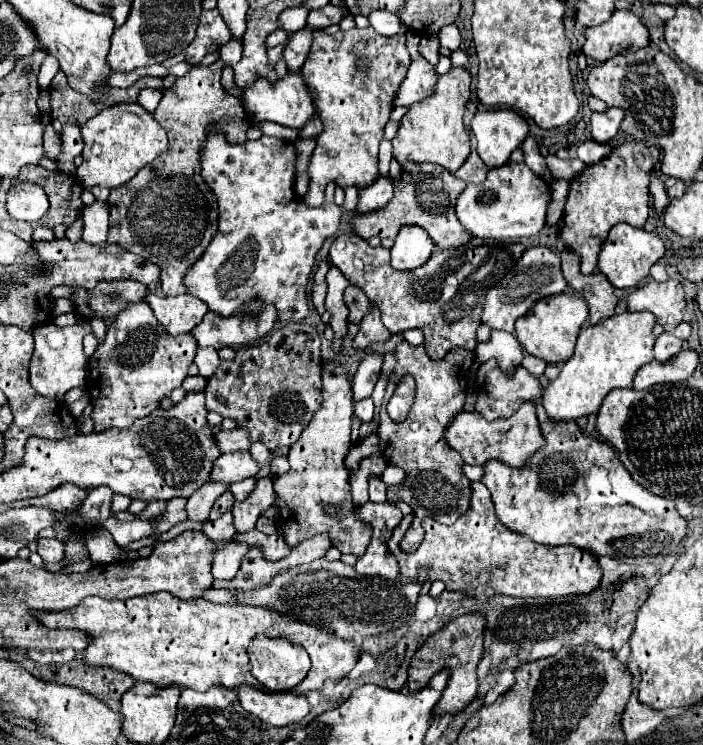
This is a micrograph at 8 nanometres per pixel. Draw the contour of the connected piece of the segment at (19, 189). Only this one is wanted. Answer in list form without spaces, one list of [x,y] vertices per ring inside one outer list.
[[[20,184],[8,192],[8,212],[16,220],[40,220],[48,212],[48,198],[40,186]]]

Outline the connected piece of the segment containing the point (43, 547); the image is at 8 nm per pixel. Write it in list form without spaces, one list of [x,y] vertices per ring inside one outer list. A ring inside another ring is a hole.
[[[40,538],[38,554],[42,556],[44,562],[60,562],[64,558],[64,542],[56,538]]]

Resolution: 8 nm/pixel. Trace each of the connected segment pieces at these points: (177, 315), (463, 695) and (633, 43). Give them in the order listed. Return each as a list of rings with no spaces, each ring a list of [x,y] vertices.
[[[148,294],[146,302],[154,310],[162,326],[174,336],[190,332],[196,324],[202,322],[204,314],[208,312],[208,306],[190,294],[182,294],[174,298]]]
[[[466,614],[460,616],[456,620],[452,620],[450,624],[444,626],[444,630],[432,634],[422,648],[416,650],[410,668],[408,668],[408,688],[420,690],[426,688],[426,684],[430,682],[430,678],[448,668],[450,670],[450,680],[446,686],[446,692],[440,698],[440,706],[438,710],[434,710],[434,720],[440,718],[442,714],[458,714],[462,712],[474,698],[476,698],[476,690],[478,690],[478,680],[476,680],[476,666],[482,658],[482,644],[484,644],[484,616],[482,614]]]
[[[616,10],[614,16],[606,24],[586,30],[584,54],[594,62],[606,62],[616,54],[622,54],[626,50],[640,50],[640,48],[646,48],[648,44],[650,44],[648,28],[640,22],[640,18],[636,14],[632,14],[630,10]]]

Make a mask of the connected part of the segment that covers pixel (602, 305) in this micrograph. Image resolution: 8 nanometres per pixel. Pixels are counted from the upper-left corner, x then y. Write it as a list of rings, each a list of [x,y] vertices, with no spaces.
[[[564,250],[562,258],[562,274],[572,290],[582,294],[590,308],[590,324],[598,324],[614,314],[618,298],[614,294],[614,286],[602,272],[594,272],[584,276],[580,272],[580,256],[572,250]]]

